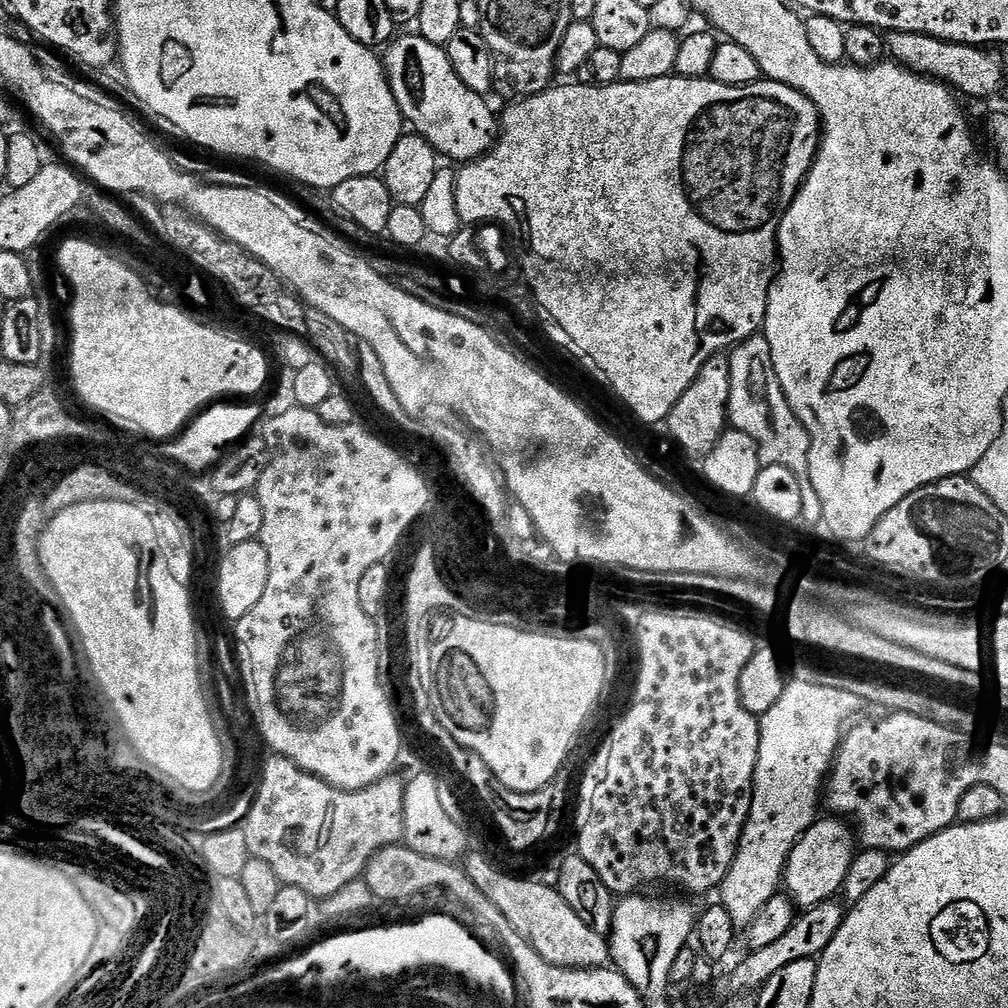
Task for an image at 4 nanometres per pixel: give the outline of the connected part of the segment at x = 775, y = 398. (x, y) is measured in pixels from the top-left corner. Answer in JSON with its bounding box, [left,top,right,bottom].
[728,334,810,485]

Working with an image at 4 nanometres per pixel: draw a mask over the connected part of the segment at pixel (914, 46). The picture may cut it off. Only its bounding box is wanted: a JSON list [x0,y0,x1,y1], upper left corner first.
[890,32,1004,96]

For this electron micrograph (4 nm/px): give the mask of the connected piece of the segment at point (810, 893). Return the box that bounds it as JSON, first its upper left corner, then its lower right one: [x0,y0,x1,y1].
[782,819,858,910]

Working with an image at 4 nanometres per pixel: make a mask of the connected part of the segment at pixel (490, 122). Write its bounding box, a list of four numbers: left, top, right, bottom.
[384,34,500,164]

